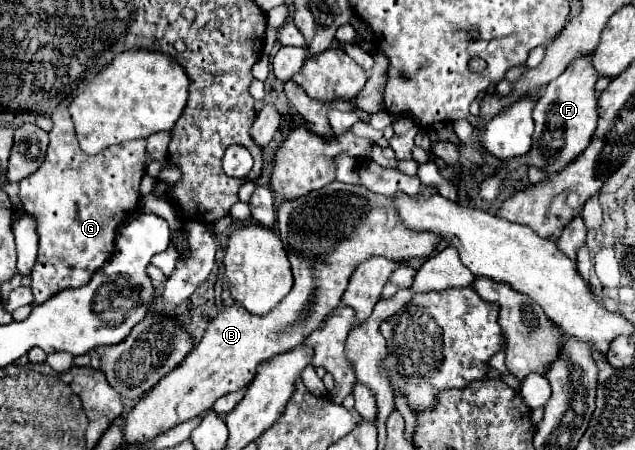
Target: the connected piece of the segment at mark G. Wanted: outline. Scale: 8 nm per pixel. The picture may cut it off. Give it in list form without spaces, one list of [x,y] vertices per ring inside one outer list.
[[[59,109],[51,115],[53,129],[49,131],[49,147],[43,165],[23,181],[19,181],[19,197],[23,209],[29,217],[35,219],[35,229],[39,235],[39,257],[31,273],[31,291],[35,303],[45,303],[63,289],[77,289],[91,281],[93,273],[113,255],[115,235],[119,225],[139,207],[139,181],[147,167],[147,149],[145,139],[125,141],[113,145],[97,155],[87,155],[79,149],[73,121],[67,109]]]

